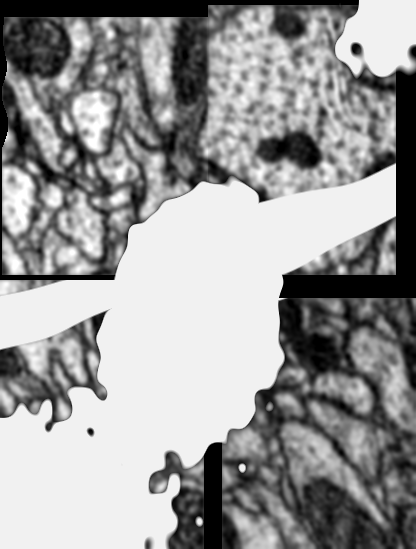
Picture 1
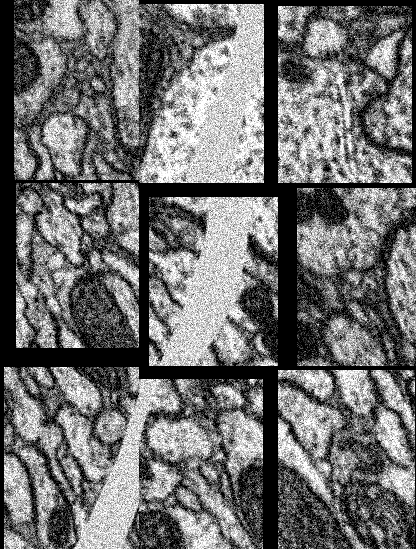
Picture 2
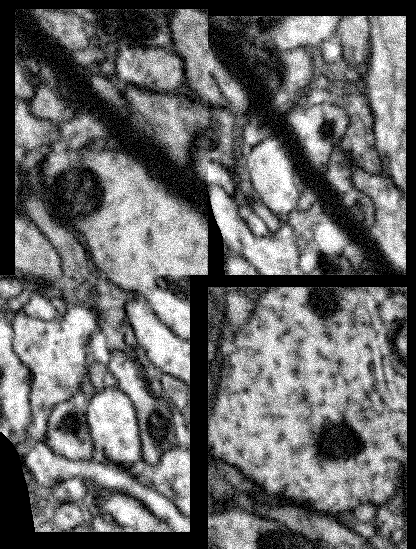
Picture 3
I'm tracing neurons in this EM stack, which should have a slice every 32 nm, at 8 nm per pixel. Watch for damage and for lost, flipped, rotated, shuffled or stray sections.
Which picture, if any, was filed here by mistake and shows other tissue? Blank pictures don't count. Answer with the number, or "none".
none

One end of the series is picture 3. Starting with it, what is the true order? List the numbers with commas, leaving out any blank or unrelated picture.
3, 1, 2

